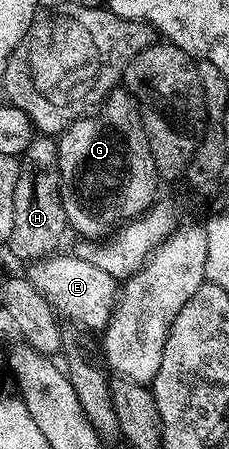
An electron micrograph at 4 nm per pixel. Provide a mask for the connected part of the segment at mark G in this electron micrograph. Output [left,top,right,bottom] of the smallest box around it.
[57,87,159,239]

